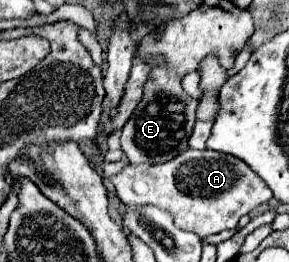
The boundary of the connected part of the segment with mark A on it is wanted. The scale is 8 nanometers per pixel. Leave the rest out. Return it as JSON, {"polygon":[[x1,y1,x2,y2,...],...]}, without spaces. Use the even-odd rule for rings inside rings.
{"polygon":[[188,149,176,159,156,167,126,165,122,173,114,175,110,181,124,205,154,205,166,209,174,217,178,229,192,231,198,237,236,229,242,215,248,215,252,209,272,199,272,189,268,189,268,185,242,159,210,149]]}

